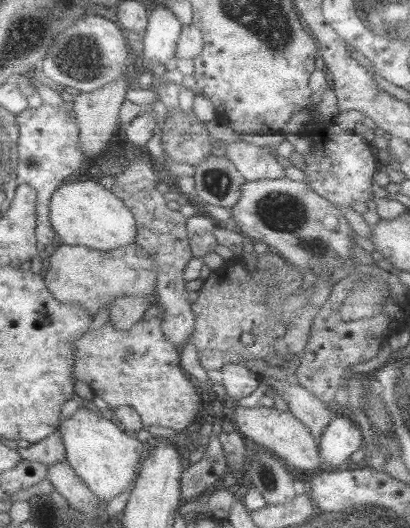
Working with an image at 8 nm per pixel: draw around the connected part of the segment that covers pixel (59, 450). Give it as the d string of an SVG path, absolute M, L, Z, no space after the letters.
M60 430L40 440L40 442L32 443L30 447L17 447L17 451L22 455L23 459L41 462L48 466L67 460L66 445Z

